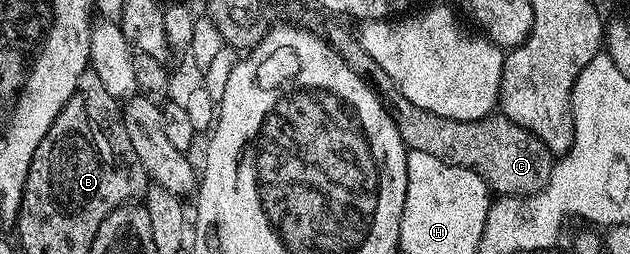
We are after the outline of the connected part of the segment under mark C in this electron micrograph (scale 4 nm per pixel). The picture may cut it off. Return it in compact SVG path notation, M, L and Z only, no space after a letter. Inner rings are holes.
M334 29L328 41L345 59L346 65L360 74L388 106L407 150L424 151L424 155L432 155L449 165L470 169L483 177L491 190L501 196L530 199L534 197L533 193L541 194L550 184L555 158L550 148L531 129L520 127L501 115L491 115L479 121L457 121L444 115L432 115L424 111L424 107L416 107L416 103L408 103L408 99L404 99L400 87L392 83L384 67L380 67L372 55L364 52L351 30L349 33L346 29Z

